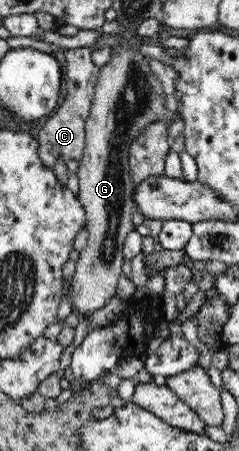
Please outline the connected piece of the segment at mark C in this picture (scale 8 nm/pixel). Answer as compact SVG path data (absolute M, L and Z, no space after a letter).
M82 47L61 51L59 57L63 63L62 104L49 117L39 132L37 153L40 162L53 170L58 158L82 160L85 148L85 122L88 118L95 93L95 82L99 68L92 63L92 47Z

